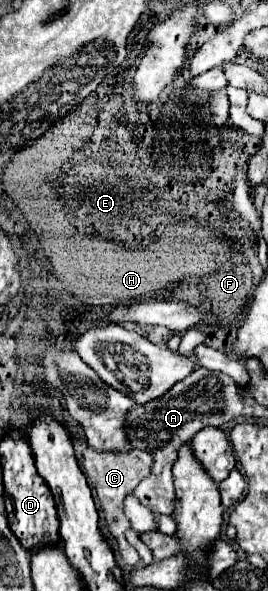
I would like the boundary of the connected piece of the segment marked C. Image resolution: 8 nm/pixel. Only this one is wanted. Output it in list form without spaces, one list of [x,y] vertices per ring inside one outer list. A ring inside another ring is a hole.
[[[86,449],[84,457],[82,457],[82,467],[86,471],[86,479],[94,487],[96,497],[100,499],[104,521],[110,529],[112,539],[116,541],[116,553],[126,565],[138,565],[140,557],[138,557],[138,551],[124,539],[124,531],[130,529],[130,521],[124,515],[124,499],[130,493],[134,493],[134,489],[138,487],[138,483],[142,479],[146,479],[150,475],[152,463],[154,463],[152,455],[148,451],[142,451],[142,449],[132,449],[130,453],[118,453],[118,455],[116,453],[96,451],[96,449]]]

